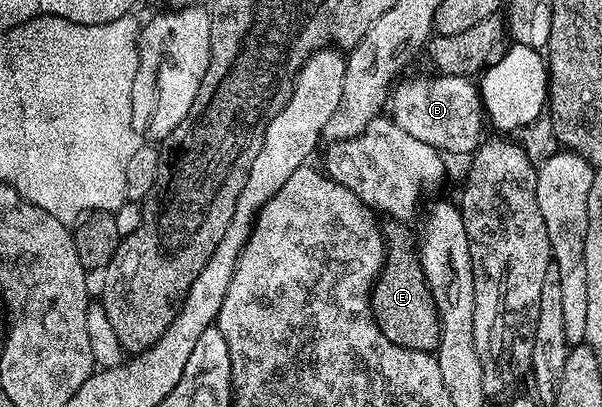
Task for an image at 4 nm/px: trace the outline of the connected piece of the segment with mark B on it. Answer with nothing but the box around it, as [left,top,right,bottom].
[390,76,486,154]

